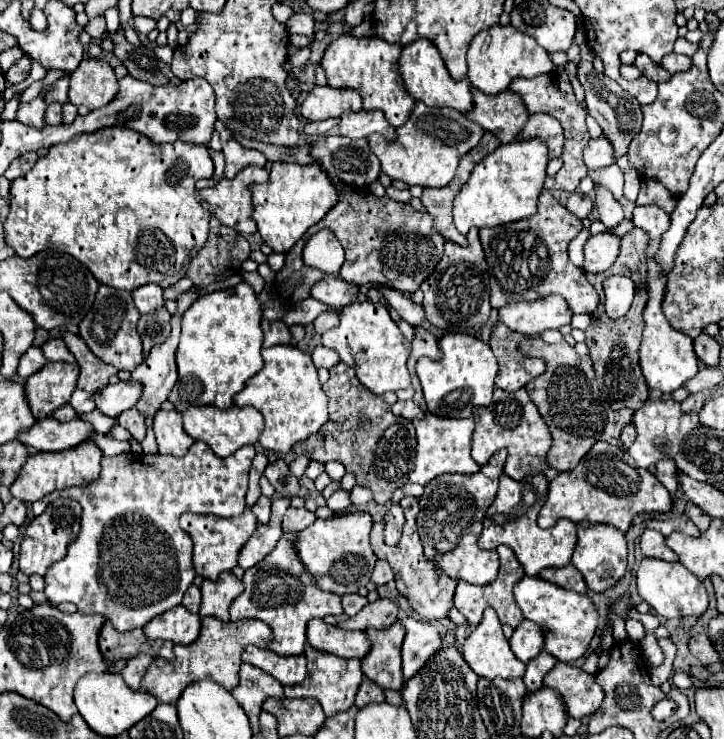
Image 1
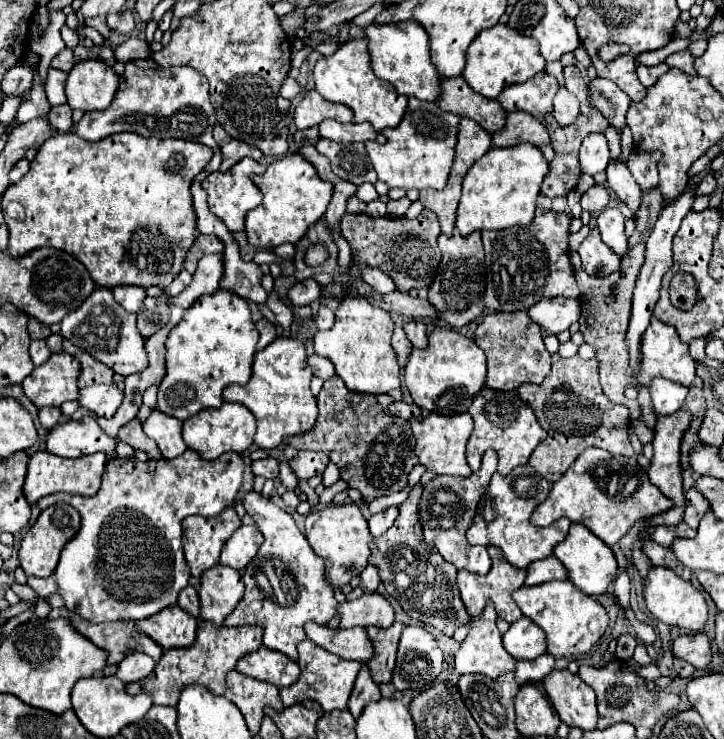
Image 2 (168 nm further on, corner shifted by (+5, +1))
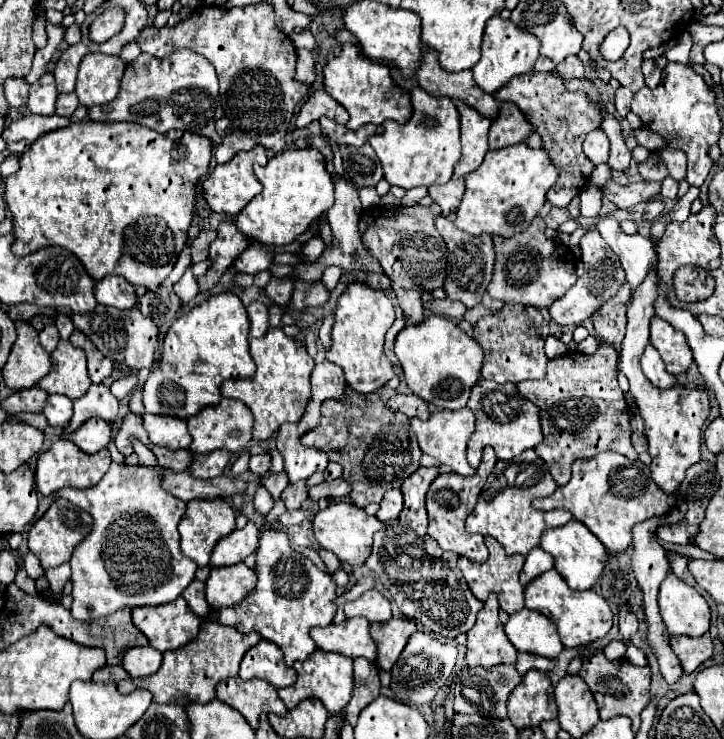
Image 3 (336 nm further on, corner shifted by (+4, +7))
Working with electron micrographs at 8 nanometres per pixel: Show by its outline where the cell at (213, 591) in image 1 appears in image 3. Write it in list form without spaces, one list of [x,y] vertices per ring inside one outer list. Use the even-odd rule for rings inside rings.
[[[243,562],[233,566],[211,568],[209,578],[205,582],[207,602],[215,610],[235,606],[255,588],[255,582],[255,572],[247,568]]]

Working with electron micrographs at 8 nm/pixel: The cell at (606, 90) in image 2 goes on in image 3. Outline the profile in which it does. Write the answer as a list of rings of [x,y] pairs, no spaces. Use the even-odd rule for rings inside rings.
[[[623,86],[617,88],[617,92],[615,92],[615,108],[617,108],[617,112],[619,112],[621,118],[627,116],[627,112],[629,112],[629,104],[631,104],[631,98],[633,98],[633,92],[631,92],[631,90],[625,90]]]

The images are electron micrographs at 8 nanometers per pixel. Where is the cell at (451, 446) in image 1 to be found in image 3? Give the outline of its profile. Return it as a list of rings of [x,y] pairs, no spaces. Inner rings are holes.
[[[461,408],[461,410],[439,410],[433,412],[429,416],[429,420],[419,420],[413,418],[411,426],[417,434],[419,440],[419,448],[423,450],[423,454],[429,454],[433,458],[437,458],[441,464],[447,464],[453,472],[463,474],[463,476],[471,476],[475,470],[469,466],[469,462],[465,460],[465,450],[467,450],[467,442],[469,436],[475,428],[475,416],[469,408]]]

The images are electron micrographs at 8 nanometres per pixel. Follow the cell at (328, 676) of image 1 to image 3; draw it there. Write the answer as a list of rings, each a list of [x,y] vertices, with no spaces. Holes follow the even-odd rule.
[[[315,650],[307,660],[303,660],[303,662],[297,660],[293,664],[293,668],[297,670],[297,682],[291,688],[279,690],[279,698],[285,702],[285,706],[289,710],[307,698],[319,698],[325,704],[325,708],[329,710],[329,714],[337,714],[337,712],[345,710],[345,706],[351,698],[351,690],[353,690],[353,658],[335,654],[335,652]]]

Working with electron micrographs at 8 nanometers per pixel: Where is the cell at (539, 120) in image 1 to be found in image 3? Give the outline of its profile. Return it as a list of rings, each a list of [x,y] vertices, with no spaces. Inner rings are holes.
[[[501,102],[499,116],[493,120],[489,130],[489,148],[497,150],[497,148],[507,148],[525,142],[533,132],[535,128],[527,124],[523,112],[519,112],[515,104]]]

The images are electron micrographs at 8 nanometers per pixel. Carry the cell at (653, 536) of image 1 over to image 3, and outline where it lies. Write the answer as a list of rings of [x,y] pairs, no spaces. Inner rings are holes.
[[[669,552],[669,562],[671,562],[671,570],[673,570],[683,582],[687,582],[689,586],[695,586],[695,580],[693,580],[693,576],[691,576],[689,570],[687,570],[687,558],[685,558],[685,556],[675,554],[675,552]]]

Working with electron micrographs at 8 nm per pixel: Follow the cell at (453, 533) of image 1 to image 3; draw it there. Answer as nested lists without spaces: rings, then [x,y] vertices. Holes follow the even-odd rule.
[[[483,448],[483,460],[473,476],[461,476],[461,474],[453,474],[453,472],[439,474],[427,492],[427,512],[429,512],[427,534],[433,536],[443,550],[451,550],[459,556],[467,556],[473,562],[487,560],[487,546],[483,542],[483,536],[465,532],[465,518],[473,512],[477,496],[481,492],[481,486],[485,484],[491,470],[495,468],[495,462],[497,462],[495,450]]]

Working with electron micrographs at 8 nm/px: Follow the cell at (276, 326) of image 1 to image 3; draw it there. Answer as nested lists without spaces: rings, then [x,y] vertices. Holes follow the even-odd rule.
[[[251,302],[247,306],[247,312],[249,312],[249,320],[251,320],[251,336],[253,338],[265,336],[269,330],[269,314],[267,314],[265,304]]]

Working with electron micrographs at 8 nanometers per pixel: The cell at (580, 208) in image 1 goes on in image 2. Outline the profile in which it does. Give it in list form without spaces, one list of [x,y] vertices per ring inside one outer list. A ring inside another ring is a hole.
[[[594,184],[586,194],[582,194],[582,208],[592,214],[602,212],[604,208],[608,208],[608,204],[610,204],[610,194],[600,184]]]

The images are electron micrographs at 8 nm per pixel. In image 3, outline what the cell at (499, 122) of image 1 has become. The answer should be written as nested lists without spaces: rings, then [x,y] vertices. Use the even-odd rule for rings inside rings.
[[[431,48],[423,50],[423,62],[417,70],[417,82],[419,86],[429,92],[435,98],[447,96],[447,98],[457,98],[475,108],[479,114],[487,116],[493,120],[493,116],[499,114],[499,102],[483,92],[473,80],[471,80],[471,70],[463,72],[447,72],[439,66],[437,52]]]

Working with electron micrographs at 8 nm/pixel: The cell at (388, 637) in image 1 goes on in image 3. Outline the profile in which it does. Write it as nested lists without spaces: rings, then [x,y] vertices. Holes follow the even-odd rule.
[[[391,618],[385,624],[371,624],[371,636],[377,644],[375,664],[381,670],[391,670],[411,632],[415,632],[415,620],[411,618]]]

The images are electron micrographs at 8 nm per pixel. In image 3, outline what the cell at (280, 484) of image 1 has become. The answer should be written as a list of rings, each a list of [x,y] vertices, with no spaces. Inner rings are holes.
[[[265,452],[265,454],[259,454],[259,456],[251,456],[249,468],[251,468],[251,472],[257,474],[257,476],[267,474],[269,468],[271,468],[271,456],[269,456],[267,452]]]

